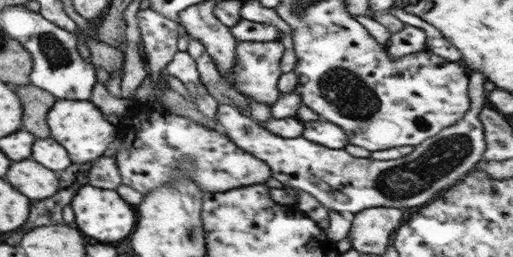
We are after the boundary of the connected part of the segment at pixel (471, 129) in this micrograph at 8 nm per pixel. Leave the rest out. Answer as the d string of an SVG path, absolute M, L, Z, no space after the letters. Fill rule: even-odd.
M472 70L469 75L471 107L468 112L452 127L406 150L403 157L396 160L374 160L371 156L356 158L344 149L328 148L302 136L277 135L261 127L252 117L242 114L234 105L219 104L216 122L238 148L269 164L274 184L309 192L336 213L355 215L365 208L378 206L417 209L453 187L483 159L487 146L479 112L487 104L485 82L481 72Z

